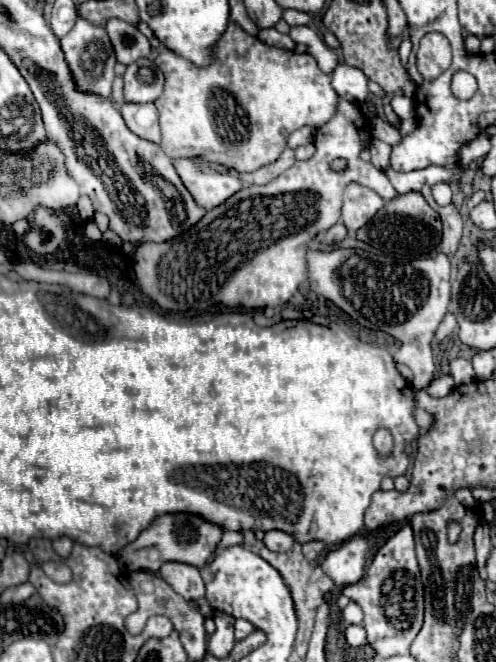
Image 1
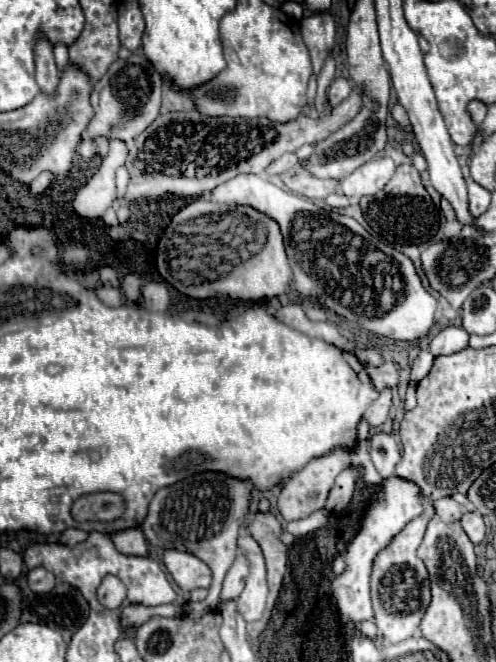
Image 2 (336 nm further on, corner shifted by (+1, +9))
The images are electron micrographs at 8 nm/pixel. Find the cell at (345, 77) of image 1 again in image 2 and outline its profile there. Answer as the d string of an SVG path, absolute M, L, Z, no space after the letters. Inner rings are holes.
M343 77L333 79L333 83L327 89L327 99L329 99L329 107L337 107L341 101L345 101L351 93L351 83Z

